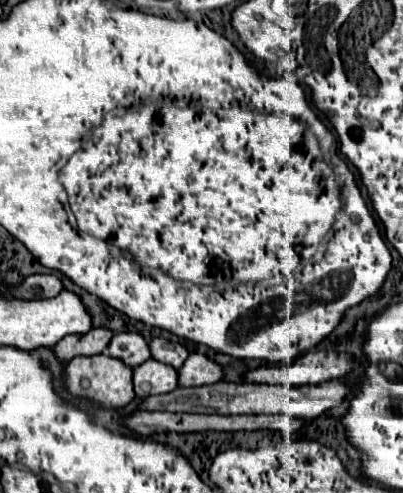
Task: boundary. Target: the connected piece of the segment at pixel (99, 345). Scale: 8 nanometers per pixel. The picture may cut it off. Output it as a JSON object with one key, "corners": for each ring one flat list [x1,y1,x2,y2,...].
{"corners":[[89,330,87,334,79,334,79,336,65,336,55,348,55,356,59,362,69,362,75,356,95,356,95,354,103,354,107,342,111,342,113,332,109,330]]}

